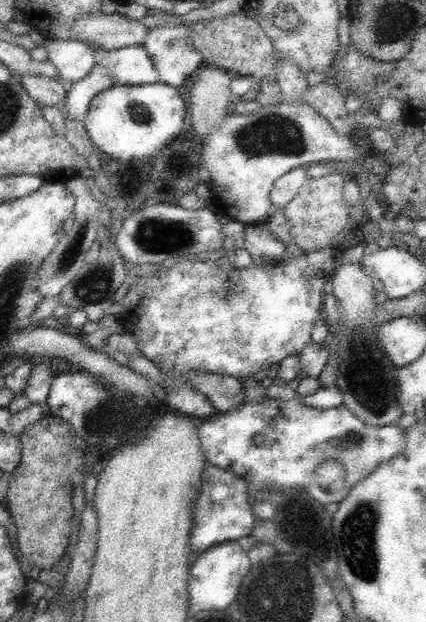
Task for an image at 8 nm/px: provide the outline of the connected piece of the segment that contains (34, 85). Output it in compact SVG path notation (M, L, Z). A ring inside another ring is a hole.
M16 75L16 77L30 98L46 106L57 105L64 101L72 85L70 82L42 75Z

